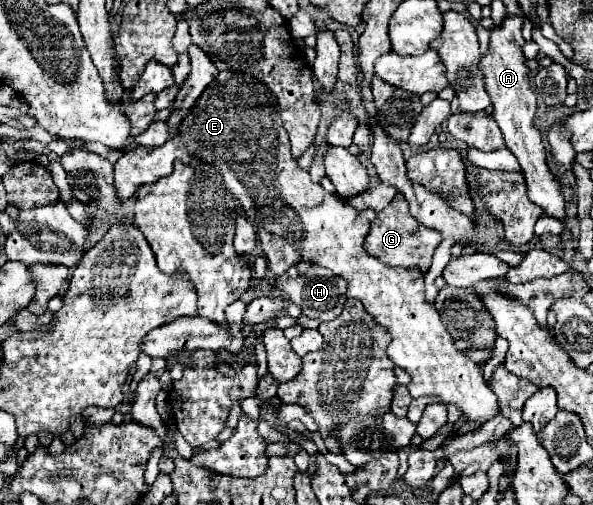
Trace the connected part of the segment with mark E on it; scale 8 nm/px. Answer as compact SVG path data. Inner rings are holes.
M219 72L189 114L183 116L179 132L173 138L159 148L139 146L127 150L115 162L119 198L127 200L137 194L141 184L155 182L161 174L171 174L175 160L211 166L221 176L225 190L231 190L245 212L263 210L257 236L263 252L271 258L273 274L281 276L295 262L311 260L345 278L347 298L361 300L365 312L391 334L393 340L387 346L387 356L411 376L407 388L413 398L435 396L445 406L457 406L465 422L485 424L499 414L497 398L485 384L479 364L455 348L455 340L449 336L437 310L425 300L419 270L393 268L369 256L363 250L369 224L345 200L315 184L309 172L301 170L291 158L289 136L279 116L277 98L263 82L243 72ZM255 198L261 198L261 206L259 200L257 204L253 202Z

